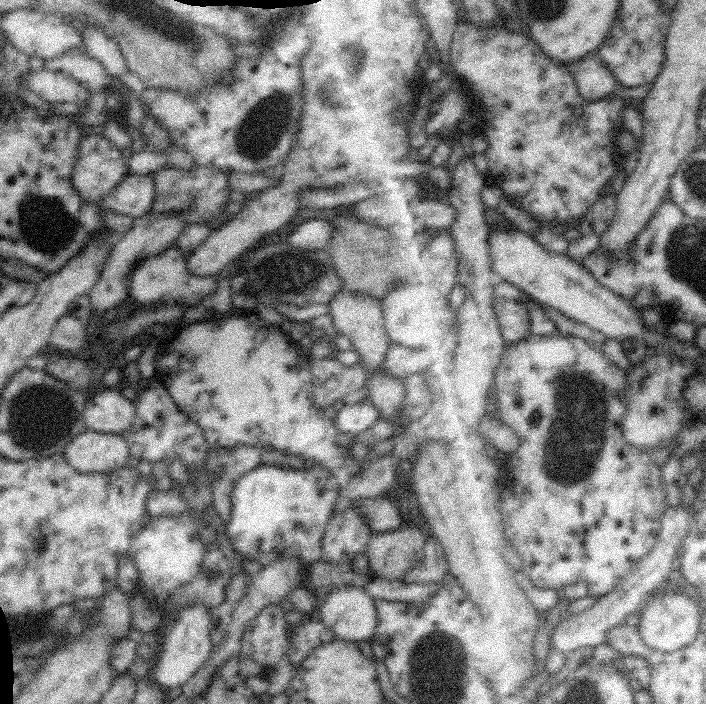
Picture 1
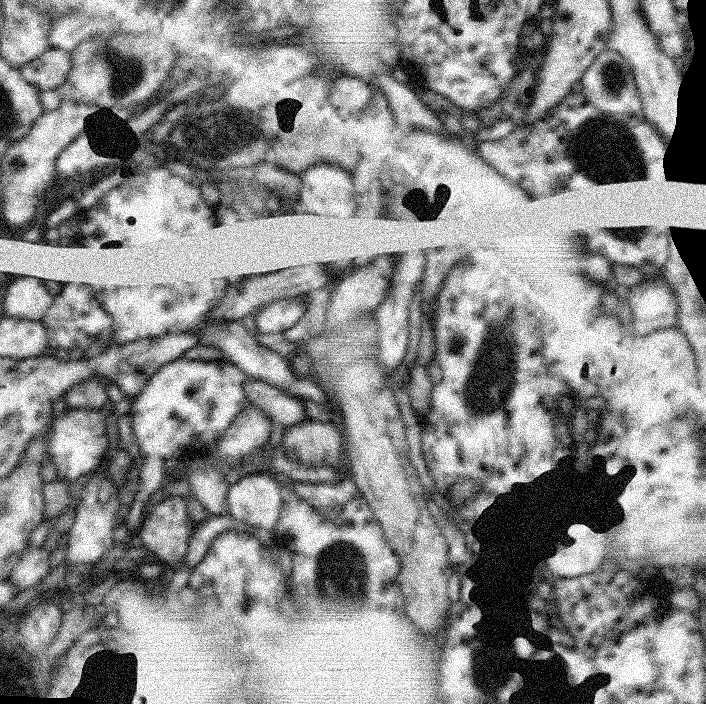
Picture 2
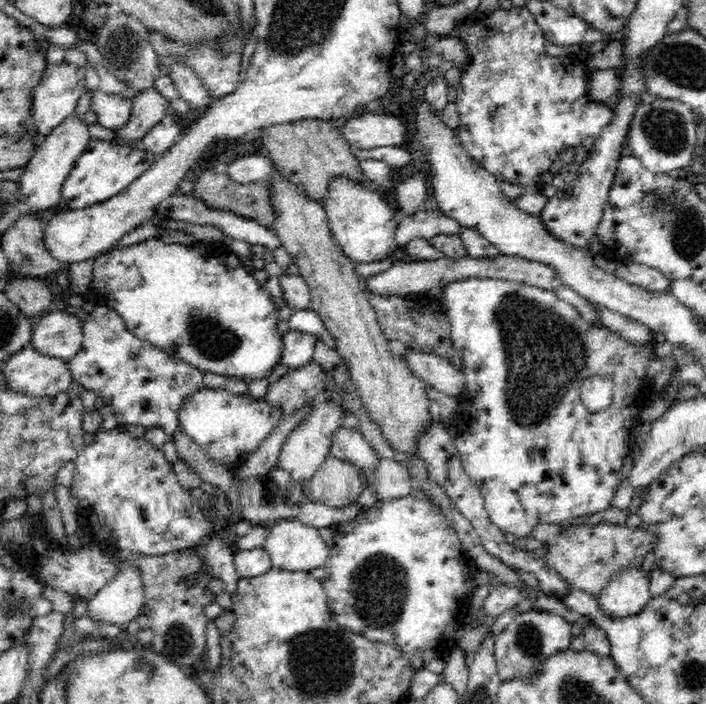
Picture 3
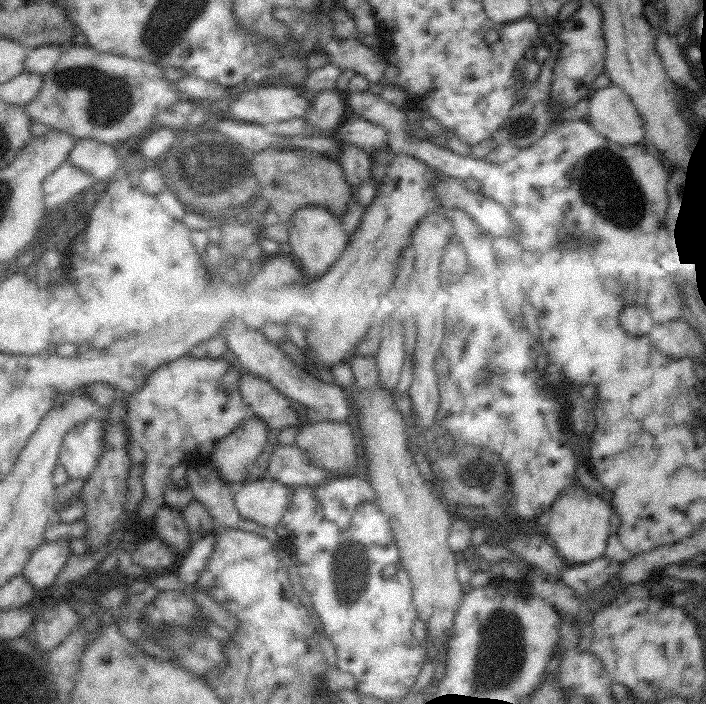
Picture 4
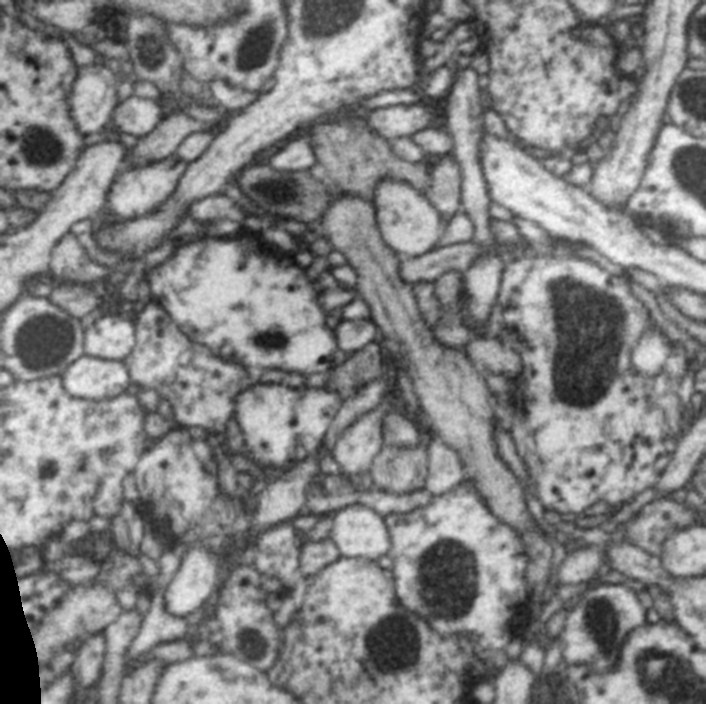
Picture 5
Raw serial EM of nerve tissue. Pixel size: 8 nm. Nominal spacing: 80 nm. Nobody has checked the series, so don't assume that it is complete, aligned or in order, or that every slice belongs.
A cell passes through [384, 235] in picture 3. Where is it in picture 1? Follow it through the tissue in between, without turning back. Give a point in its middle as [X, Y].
[413, 319]

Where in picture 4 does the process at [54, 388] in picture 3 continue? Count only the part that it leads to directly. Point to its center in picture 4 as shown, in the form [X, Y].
[30, 331]

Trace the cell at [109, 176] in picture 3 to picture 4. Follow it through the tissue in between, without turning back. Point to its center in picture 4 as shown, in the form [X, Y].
[61, 186]

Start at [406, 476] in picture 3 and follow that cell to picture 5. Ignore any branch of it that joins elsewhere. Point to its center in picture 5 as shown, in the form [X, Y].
[445, 471]

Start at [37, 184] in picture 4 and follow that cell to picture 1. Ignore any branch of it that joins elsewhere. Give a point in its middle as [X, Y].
[150, 235]

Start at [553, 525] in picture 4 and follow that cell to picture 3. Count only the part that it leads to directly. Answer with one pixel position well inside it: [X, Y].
[629, 590]

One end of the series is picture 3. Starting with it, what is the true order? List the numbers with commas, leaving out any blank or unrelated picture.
3, 5, 1, 2, 4

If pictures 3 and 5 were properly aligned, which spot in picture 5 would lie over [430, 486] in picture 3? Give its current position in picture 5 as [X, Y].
[490, 466]

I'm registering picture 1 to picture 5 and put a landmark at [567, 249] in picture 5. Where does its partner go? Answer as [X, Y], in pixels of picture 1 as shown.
[563, 324]

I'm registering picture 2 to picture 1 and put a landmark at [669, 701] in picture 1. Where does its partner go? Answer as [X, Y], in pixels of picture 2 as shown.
[575, 630]

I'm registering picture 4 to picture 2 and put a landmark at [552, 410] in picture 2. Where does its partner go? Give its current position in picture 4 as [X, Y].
[556, 396]

